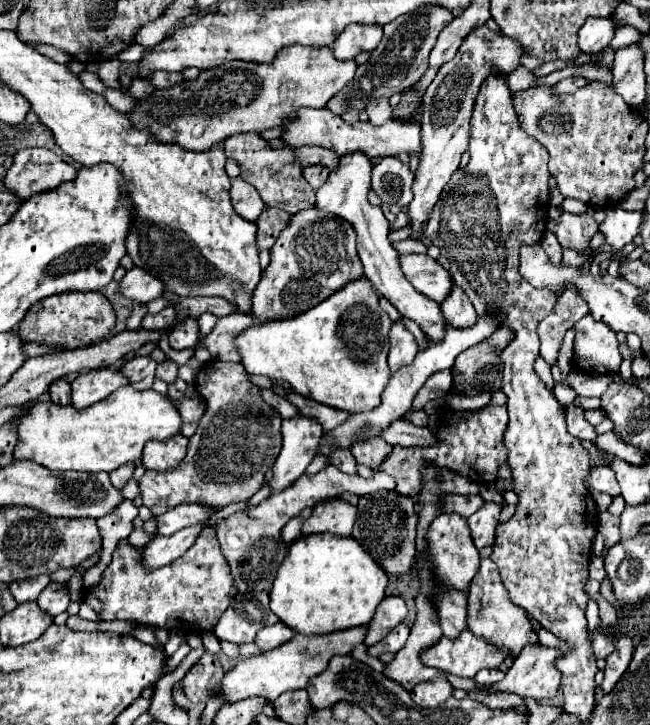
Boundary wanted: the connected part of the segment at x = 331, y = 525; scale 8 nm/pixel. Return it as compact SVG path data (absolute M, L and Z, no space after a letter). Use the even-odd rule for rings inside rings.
M331 500L317 504L313 508L313 516L305 520L301 534L317 534L317 532L331 532L339 536L351 536L355 524L355 508L343 500Z

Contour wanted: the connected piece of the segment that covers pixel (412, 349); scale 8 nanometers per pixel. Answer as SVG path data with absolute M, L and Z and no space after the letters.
M401 320L391 324L389 344L391 344L391 350L389 350L389 368L391 368L391 372L397 372L401 366L411 364L415 354L419 352L419 346L417 346L413 334L403 326Z

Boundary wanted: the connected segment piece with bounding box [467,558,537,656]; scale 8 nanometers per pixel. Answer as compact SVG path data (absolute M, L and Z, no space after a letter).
M481 558L481 568L471 582L467 600L469 600L469 630L475 636L483 636L489 644L495 644L499 648L509 648L513 656L517 656L525 644L537 642L537 634L531 626L529 616L521 612L521 608L517 608L513 602L509 602L497 566L491 562L491 558Z

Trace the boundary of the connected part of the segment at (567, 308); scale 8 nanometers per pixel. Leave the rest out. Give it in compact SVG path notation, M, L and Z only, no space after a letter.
M567 286L563 296L557 298L555 308L551 314L539 324L539 338L541 338L541 358L547 360L549 366L557 364L559 350L563 344L563 336L577 320L587 314L587 304L581 304L581 296L575 292L575 286Z

